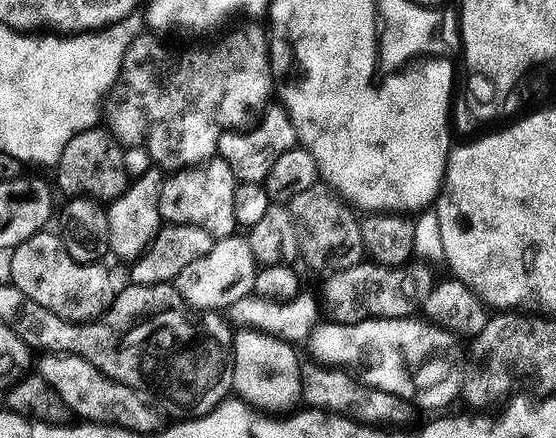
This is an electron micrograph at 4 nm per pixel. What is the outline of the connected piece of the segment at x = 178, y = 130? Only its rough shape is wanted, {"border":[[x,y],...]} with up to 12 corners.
{"border":[[266,30],[136,36],[105,124],[163,170],[218,153],[276,87]]}

